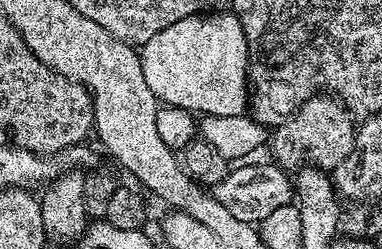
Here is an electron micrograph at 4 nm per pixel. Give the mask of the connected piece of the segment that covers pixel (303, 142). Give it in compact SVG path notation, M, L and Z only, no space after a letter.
M319 93L304 101L304 105L300 105L293 115L283 118L273 128L268 146L273 162L287 173L297 172L307 165L333 169L354 152L355 130L355 120L341 99L330 93Z

